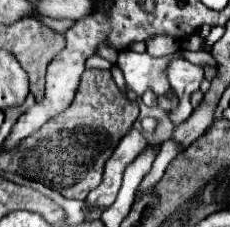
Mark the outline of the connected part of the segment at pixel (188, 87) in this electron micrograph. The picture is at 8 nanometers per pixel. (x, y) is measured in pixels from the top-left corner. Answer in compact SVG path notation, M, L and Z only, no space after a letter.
M173 57L165 69L167 79L171 83L171 89L177 93L179 97L179 107L177 111L171 115L171 119L179 125L181 121L185 121L193 107L189 103L189 97L195 89L199 89L201 81L203 81L203 69L199 65L193 65L181 57Z

